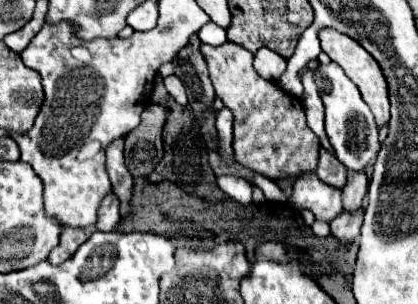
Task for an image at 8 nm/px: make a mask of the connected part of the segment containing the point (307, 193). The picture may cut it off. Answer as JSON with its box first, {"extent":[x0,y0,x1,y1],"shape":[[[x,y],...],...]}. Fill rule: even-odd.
{"extent":[291,172,343,219],"shape":[[[314,172],[302,173],[295,179],[291,205],[297,209],[307,209],[315,219],[333,219],[343,211],[341,207],[341,189],[335,189],[319,178]]]}

